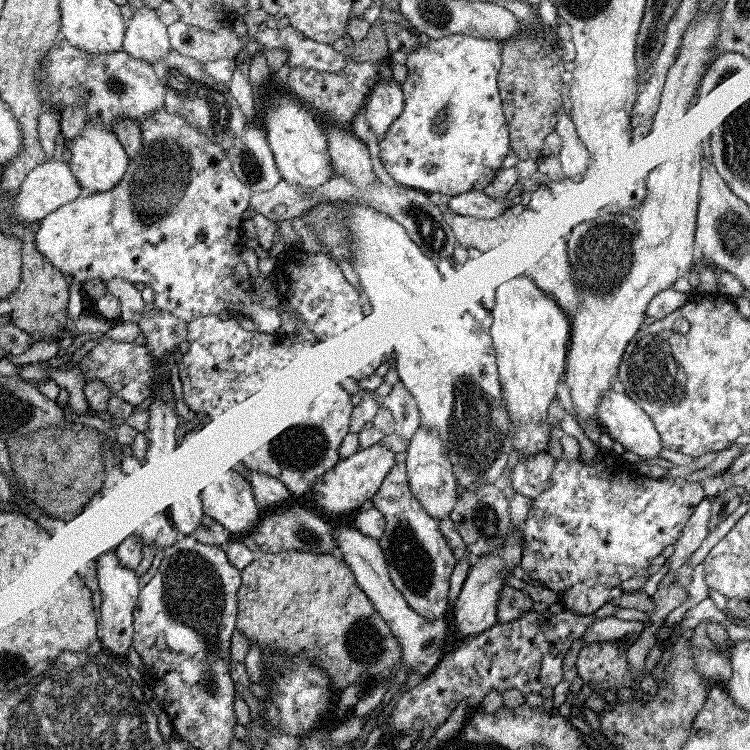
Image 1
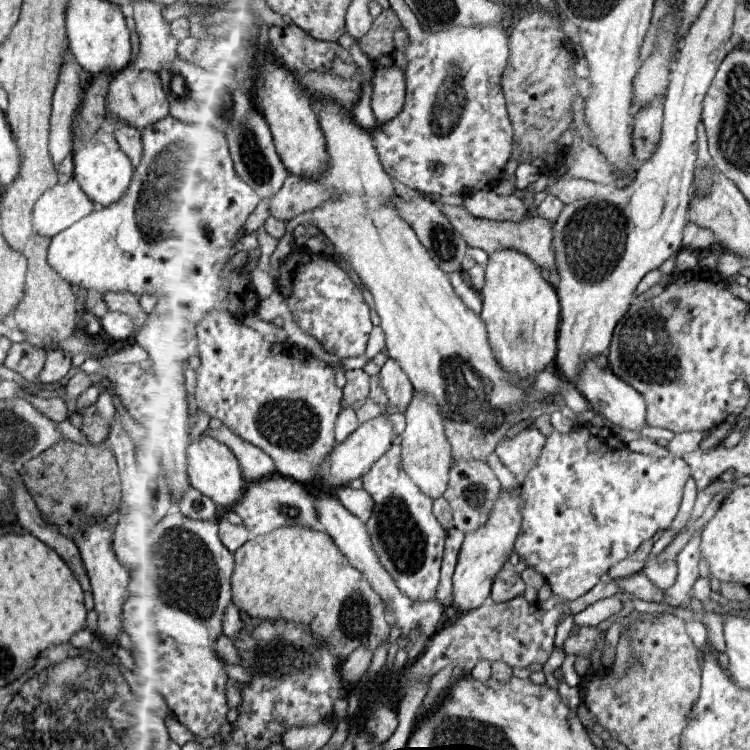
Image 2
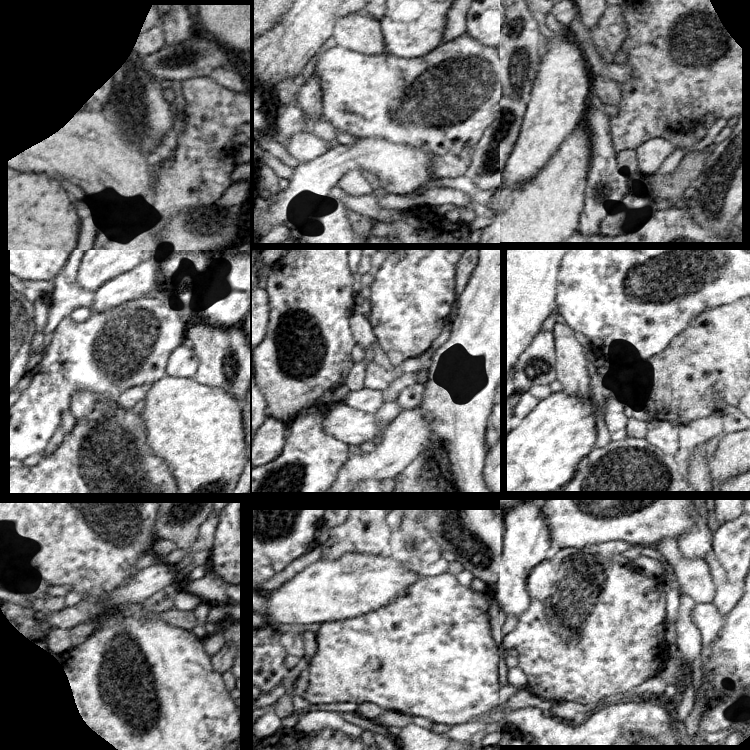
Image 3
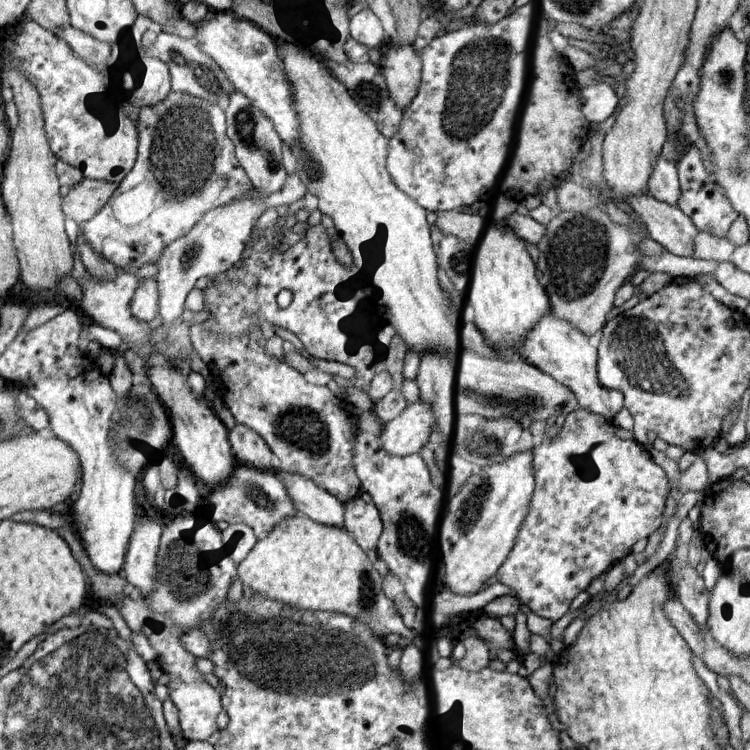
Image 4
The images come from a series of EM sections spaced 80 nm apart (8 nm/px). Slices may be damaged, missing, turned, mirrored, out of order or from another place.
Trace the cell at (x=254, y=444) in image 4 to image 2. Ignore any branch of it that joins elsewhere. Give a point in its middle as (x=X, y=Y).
(x=256, y=464)

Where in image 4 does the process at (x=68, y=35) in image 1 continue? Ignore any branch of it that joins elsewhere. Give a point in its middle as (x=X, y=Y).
(x=96, y=1)

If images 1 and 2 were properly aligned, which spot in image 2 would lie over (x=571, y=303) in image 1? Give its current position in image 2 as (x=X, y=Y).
(x=562, y=281)

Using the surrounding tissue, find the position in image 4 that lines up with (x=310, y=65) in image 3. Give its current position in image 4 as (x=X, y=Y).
(x=75, y=257)

